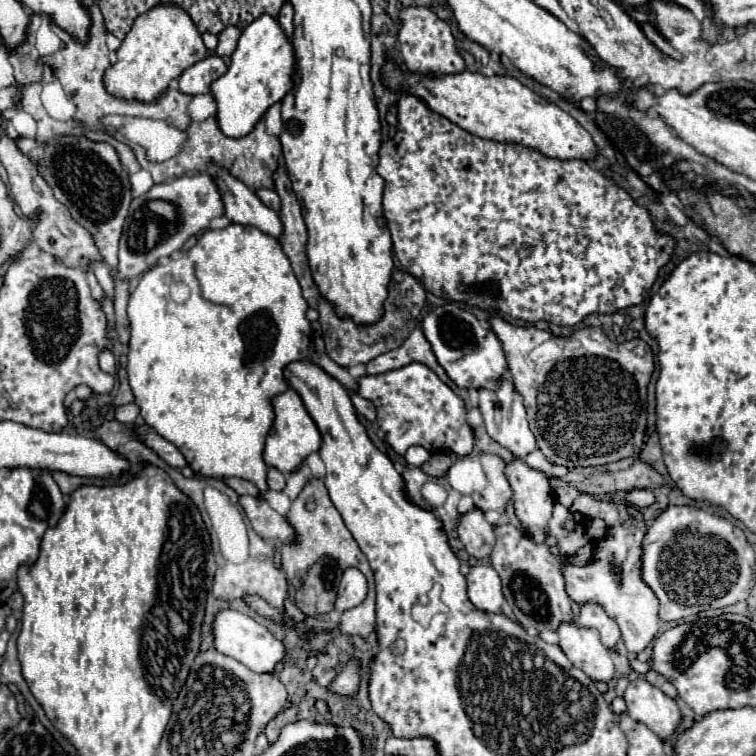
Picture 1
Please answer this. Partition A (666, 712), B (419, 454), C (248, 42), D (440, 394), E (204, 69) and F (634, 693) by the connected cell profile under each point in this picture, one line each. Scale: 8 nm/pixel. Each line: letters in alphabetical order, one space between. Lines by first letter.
A F
B
C
D
E

